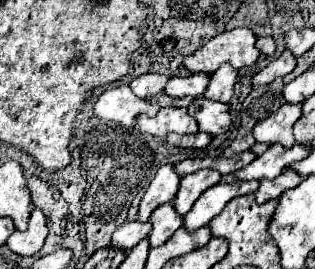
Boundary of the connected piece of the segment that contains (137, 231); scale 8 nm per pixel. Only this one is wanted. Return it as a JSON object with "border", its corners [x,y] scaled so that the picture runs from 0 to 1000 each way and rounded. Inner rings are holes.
{"border":[[[403,822],[359,866],[359,918],[416,933],[448,888],[460,888],[479,859],[479,829],[448,829],[448,822]]]}

